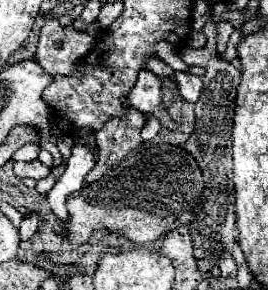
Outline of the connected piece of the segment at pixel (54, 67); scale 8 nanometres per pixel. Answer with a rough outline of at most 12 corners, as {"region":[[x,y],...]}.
{"region":[[57,19],[43,25],[39,65],[69,75],[95,37]]}

